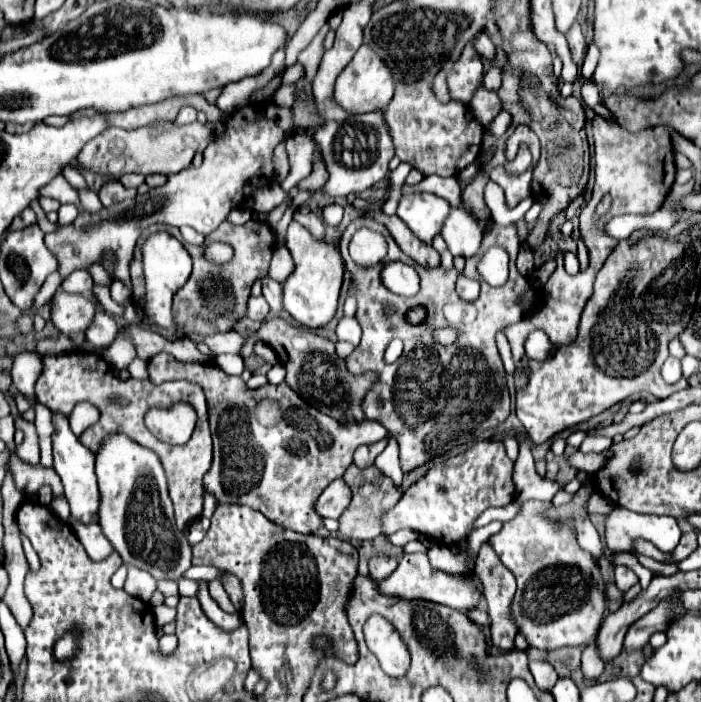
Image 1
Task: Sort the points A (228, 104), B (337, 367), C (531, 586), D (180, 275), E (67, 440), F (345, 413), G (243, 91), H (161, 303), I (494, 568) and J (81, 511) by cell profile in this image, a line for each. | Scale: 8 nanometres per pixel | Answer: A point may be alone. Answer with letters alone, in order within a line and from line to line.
A G
B F
C
D H
E J
I

